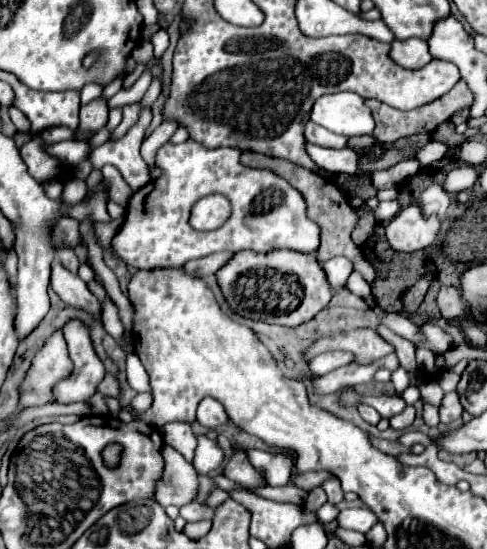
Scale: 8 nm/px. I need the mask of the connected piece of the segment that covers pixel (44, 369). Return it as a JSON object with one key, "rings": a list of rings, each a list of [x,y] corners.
{"rings":[[[57,331],[49,337],[49,341],[45,341],[41,351],[35,355],[25,375],[25,381],[19,387],[21,407],[11,417],[19,415],[27,407],[55,403],[53,387],[57,385],[57,381],[69,377],[71,371],[73,371],[73,363],[67,355],[63,331]]]}

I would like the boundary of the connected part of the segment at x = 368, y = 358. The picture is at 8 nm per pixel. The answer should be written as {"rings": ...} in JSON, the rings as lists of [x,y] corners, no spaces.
{"rings":[[[357,329],[351,333],[341,333],[335,337],[323,337],[319,339],[313,347],[307,349],[305,359],[313,359],[319,353],[325,351],[335,351],[335,349],[343,349],[343,351],[351,351],[357,357],[357,363],[373,363],[389,353],[393,353],[393,345],[387,343],[385,339],[381,339],[375,331],[371,329]]]}

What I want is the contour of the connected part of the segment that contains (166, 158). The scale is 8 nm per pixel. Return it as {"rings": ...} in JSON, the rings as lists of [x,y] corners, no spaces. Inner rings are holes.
{"rings":[[[191,139],[179,145],[165,143],[157,151],[155,165],[163,169],[163,175],[133,193],[127,205],[125,223],[113,239],[115,253],[127,265],[135,269],[183,267],[191,259],[199,259],[215,251],[317,251],[319,225],[307,217],[303,195],[273,171],[241,165],[239,149],[205,149]],[[213,191],[231,199],[231,219],[217,231],[195,231],[189,225],[191,203],[211,195]],[[255,199],[259,199],[259,205],[253,205]]]}

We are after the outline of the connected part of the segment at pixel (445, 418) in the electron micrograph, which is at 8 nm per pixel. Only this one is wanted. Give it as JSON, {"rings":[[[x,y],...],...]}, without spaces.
{"rings":[[[456,391],[445,393],[441,407],[439,407],[440,422],[444,424],[453,423],[458,420],[463,413],[463,408]]]}

